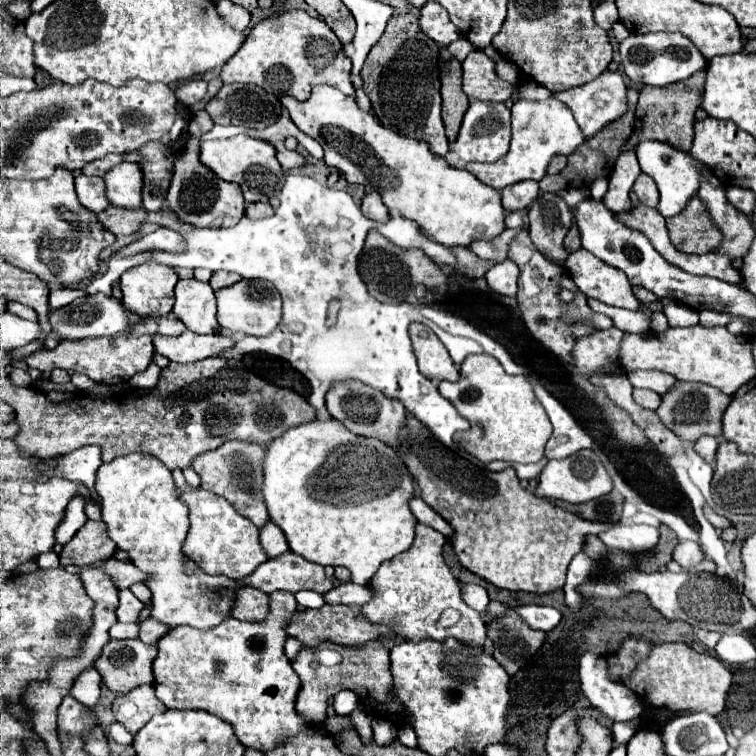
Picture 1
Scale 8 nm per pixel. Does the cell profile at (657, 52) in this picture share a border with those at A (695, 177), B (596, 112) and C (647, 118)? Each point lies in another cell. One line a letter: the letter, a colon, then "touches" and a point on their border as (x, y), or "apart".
A: apart
B: touches (623, 74)
C: touches (674, 81)

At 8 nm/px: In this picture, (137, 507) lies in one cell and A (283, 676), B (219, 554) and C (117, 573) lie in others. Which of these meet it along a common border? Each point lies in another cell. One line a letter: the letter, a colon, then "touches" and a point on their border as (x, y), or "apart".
A: touches (199, 628)
B: touches (188, 524)
C: touches (140, 569)

